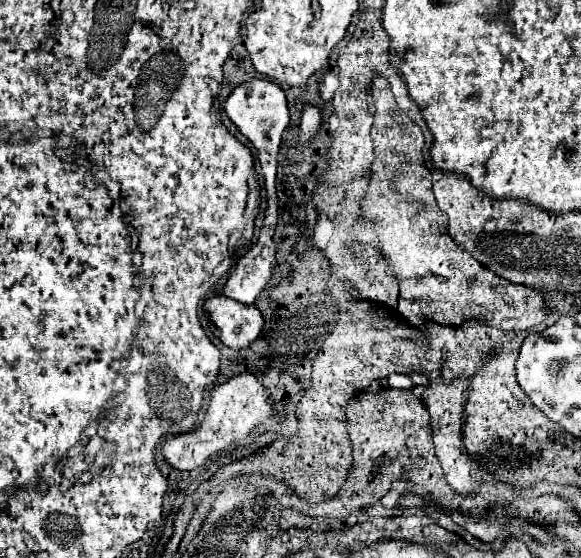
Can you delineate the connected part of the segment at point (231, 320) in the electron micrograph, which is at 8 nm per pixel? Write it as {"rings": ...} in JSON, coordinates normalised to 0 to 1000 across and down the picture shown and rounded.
{"rings":[[[387,530],[360,534],[353,556],[370,581],[367,599],[394,624],[425,624],[446,606],[456,581],[442,548],[411,545]]]}

